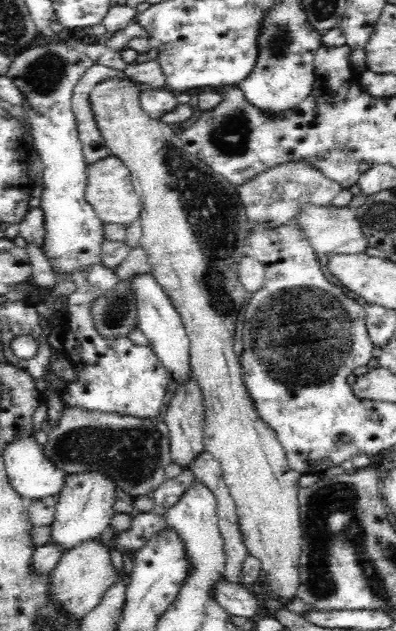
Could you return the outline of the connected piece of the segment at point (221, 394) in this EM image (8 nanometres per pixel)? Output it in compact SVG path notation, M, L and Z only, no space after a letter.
M108 78L95 85L88 99L89 112L96 118L96 126L106 142L109 156L118 157L130 170L133 189L139 195L142 211L139 215L142 235L139 246L146 250L151 274L162 286L176 311L181 315L184 329L190 340L192 374L202 390L204 414L206 414L205 450L210 452L222 468L223 478L236 503L238 524L248 555L261 561L266 572L265 585L268 596L293 599L301 583L299 557L301 556L302 522L299 512L298 478L302 473L292 471L288 465L282 444L275 432L258 416L250 393L243 383L243 370L234 352L236 317L242 312L249 298L248 290L239 280L238 262L245 256L250 223L246 208L238 196L237 186L226 178L213 173L204 161L188 153L182 138L170 128L170 124L150 117L140 105L142 87L124 78Z

